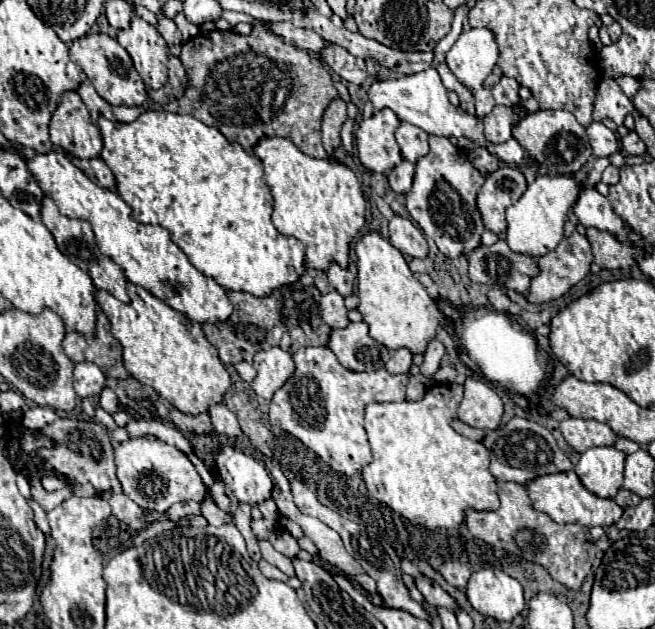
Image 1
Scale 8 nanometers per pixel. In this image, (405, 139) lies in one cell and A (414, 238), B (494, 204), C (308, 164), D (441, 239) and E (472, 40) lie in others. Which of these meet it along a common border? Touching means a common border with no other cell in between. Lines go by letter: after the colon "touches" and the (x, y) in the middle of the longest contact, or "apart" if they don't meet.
A: apart
B: apart
C: apart
D: touches (428, 150)
E: apart

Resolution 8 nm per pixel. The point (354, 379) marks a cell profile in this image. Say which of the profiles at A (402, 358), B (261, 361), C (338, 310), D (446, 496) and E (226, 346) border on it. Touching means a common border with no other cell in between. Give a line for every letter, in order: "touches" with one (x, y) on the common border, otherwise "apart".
A: touches (394, 374)
B: touches (286, 380)
C: apart
D: touches (366, 432)
E: touches (308, 346)

